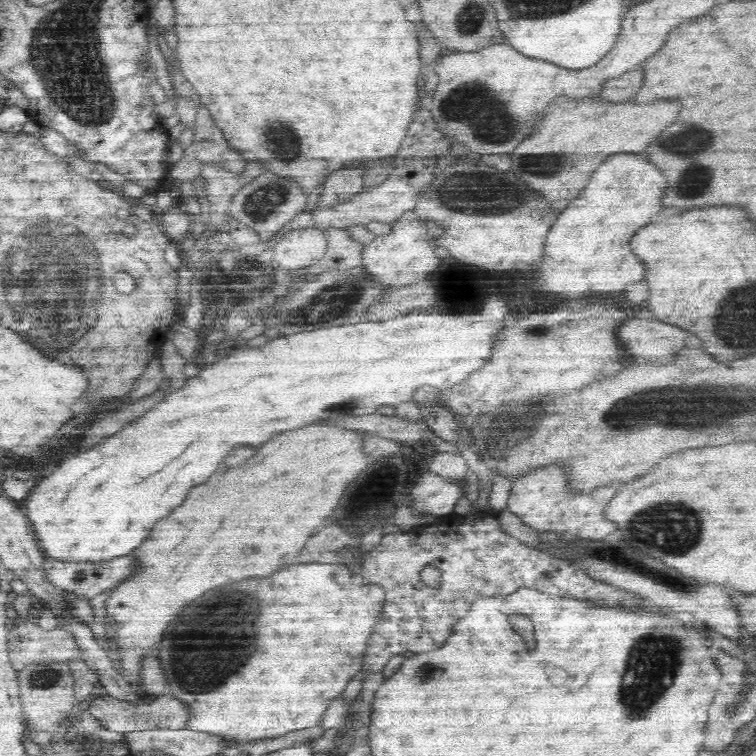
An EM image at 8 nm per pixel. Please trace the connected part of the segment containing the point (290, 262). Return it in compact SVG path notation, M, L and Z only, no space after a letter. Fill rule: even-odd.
M314 224L301 229L290 229L275 245L272 265L293 270L314 264L326 252L328 240L327 229Z

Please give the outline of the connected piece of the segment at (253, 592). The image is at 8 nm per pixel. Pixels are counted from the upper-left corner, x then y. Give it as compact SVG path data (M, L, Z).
M343 563L300 564L300 566L282 568L280 572L272 574L270 578L260 578L260 580L252 578L252 580L244 580L238 584L228 584L228 586L216 588L216 590L200 596L200 600L194 600L192 604L188 604L182 610L182 614L168 626L168 632L164 632L164 640L160 642L160 650L156 655L162 677L167 684L166 694L180 700L186 707L188 719L185 729L220 737L225 744L228 744L274 738L282 736L286 732L292 732L292 730L316 726L320 722L320 716L326 710L328 700L344 690L348 678L352 678L356 674L354 670L360 670L358 656L364 652L364 644L372 632L372 624L376 620L380 604L384 602L384 594L380 588L354 586L350 578L354 577L349 570L346 570L346 565Z

